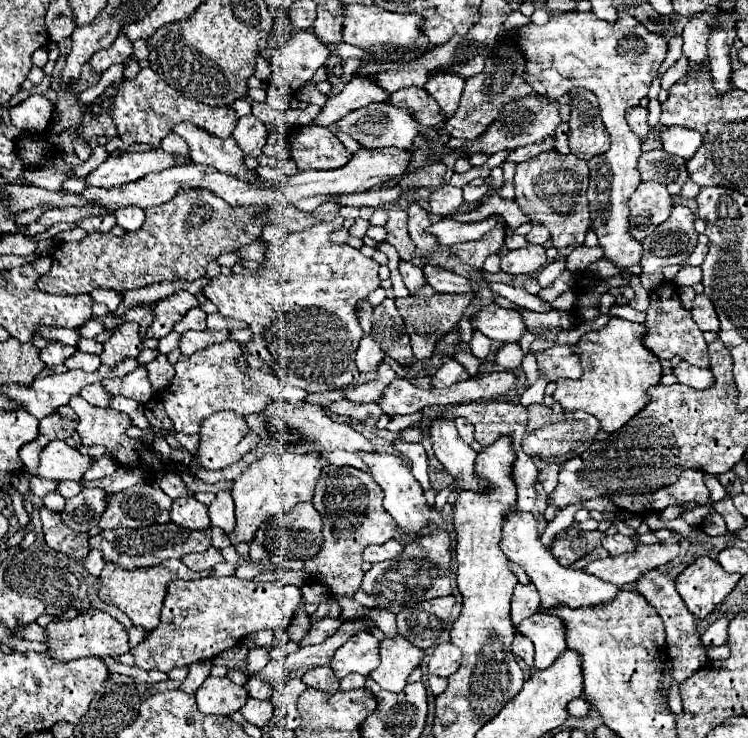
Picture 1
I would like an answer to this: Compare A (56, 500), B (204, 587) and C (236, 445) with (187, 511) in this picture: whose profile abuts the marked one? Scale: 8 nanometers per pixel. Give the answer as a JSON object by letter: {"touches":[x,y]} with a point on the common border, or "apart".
{"A":"apart","B":"apart","C":"apart"}

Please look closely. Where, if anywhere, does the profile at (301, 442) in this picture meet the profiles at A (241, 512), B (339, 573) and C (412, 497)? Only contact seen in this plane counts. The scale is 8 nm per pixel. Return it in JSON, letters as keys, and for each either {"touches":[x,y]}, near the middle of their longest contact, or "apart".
{"A":{"touches":[307,453]},"B":{"touches":[351,466]},"C":{"touches":[364,461]}}

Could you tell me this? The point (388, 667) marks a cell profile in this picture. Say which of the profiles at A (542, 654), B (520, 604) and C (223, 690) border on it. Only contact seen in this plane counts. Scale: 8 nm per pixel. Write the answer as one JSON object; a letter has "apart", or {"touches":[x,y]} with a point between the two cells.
{"A":"apart","B":"apart","C":"apart"}

